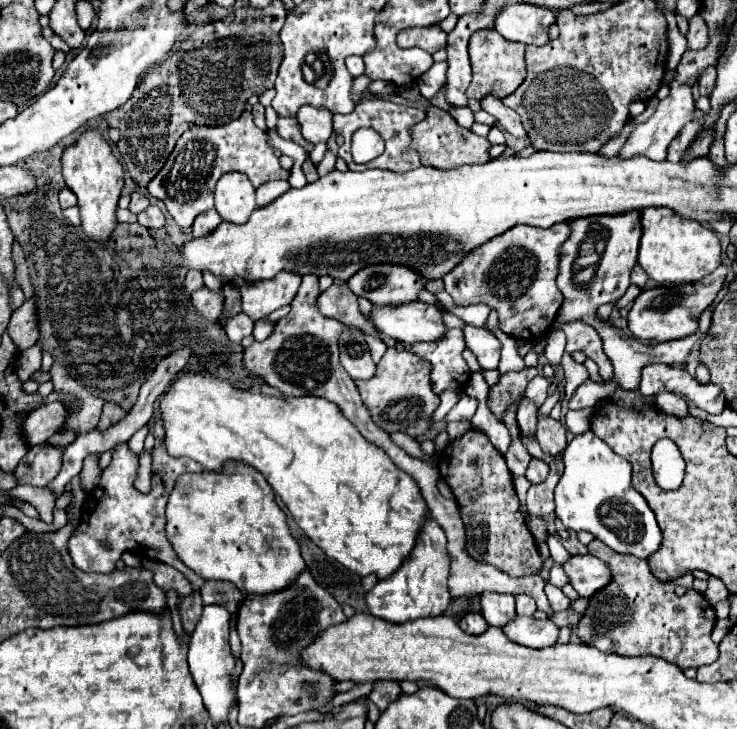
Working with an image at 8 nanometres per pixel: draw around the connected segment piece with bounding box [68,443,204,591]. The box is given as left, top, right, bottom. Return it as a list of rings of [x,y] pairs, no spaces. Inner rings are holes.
[[[120,443],[112,451],[112,463],[104,469],[100,483],[86,495],[86,501],[82,505],[82,521],[76,527],[76,533],[68,541],[68,553],[74,565],[88,573],[110,573],[124,551],[144,553],[152,561],[160,561],[178,569],[192,583],[192,589],[198,591],[204,585],[204,579],[192,573],[192,569],[188,569],[184,563],[180,563],[176,553],[172,551],[172,545],[168,543],[164,533],[166,525],[164,509],[168,503],[168,495],[176,483],[176,477],[186,471],[200,473],[204,471],[204,467],[196,465],[196,461],[188,461],[186,457],[180,459],[168,457],[164,443],[160,443],[158,447],[154,447],[152,455],[152,489],[148,495],[142,495],[140,491],[134,489],[136,469],[138,469],[138,455],[130,451],[128,443]],[[104,543],[108,543],[110,549],[106,549]]]

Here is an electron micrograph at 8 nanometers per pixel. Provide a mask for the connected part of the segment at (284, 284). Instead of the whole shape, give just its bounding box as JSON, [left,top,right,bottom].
[240,271,300,321]

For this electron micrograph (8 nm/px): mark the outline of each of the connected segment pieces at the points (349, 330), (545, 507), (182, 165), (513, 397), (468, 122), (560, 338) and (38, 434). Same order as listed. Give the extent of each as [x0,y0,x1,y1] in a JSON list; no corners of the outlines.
[[338,325,376,379],[528,461,562,517],[148,111,290,229],[488,369,538,421],[448,107,474,129],[544,333,566,365],[24,403,68,445]]

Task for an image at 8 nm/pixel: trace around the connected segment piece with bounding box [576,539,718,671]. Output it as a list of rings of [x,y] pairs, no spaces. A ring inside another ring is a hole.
[[[598,539],[588,545],[588,551],[590,555],[608,563],[614,579],[608,589],[602,589],[590,599],[588,611],[584,613],[576,631],[582,643],[592,645],[604,653],[616,653],[626,657],[660,657],[668,663],[678,665],[682,671],[688,667],[698,669],[716,661],[718,645],[710,639],[716,615],[704,595],[692,589],[692,573],[684,573],[674,581],[660,581],[650,571],[646,559],[616,553]],[[678,585],[686,587],[688,593],[676,595],[674,589]]]

